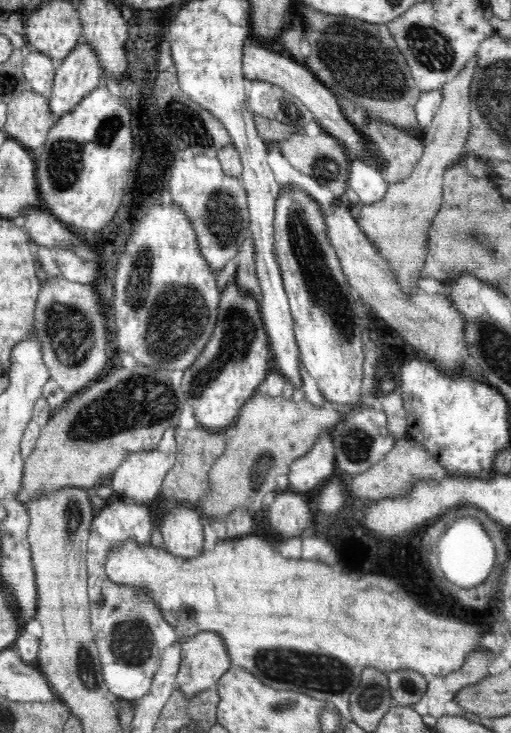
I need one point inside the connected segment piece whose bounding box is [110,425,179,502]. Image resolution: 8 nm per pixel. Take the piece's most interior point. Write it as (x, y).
(140, 476)

